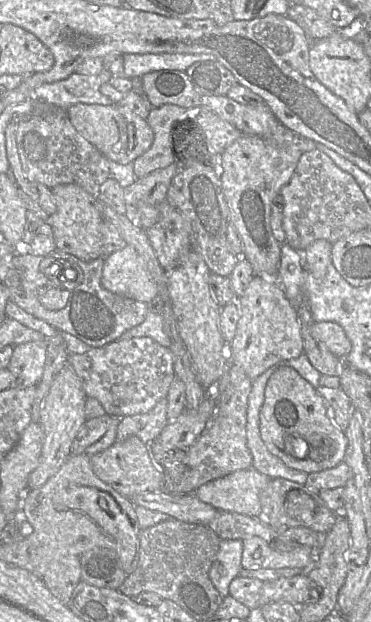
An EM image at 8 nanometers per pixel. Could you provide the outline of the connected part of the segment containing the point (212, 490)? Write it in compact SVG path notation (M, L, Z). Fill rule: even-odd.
M250 467L210 481L200 486L194 494L218 511L257 517L261 510L260 495L270 480Z

